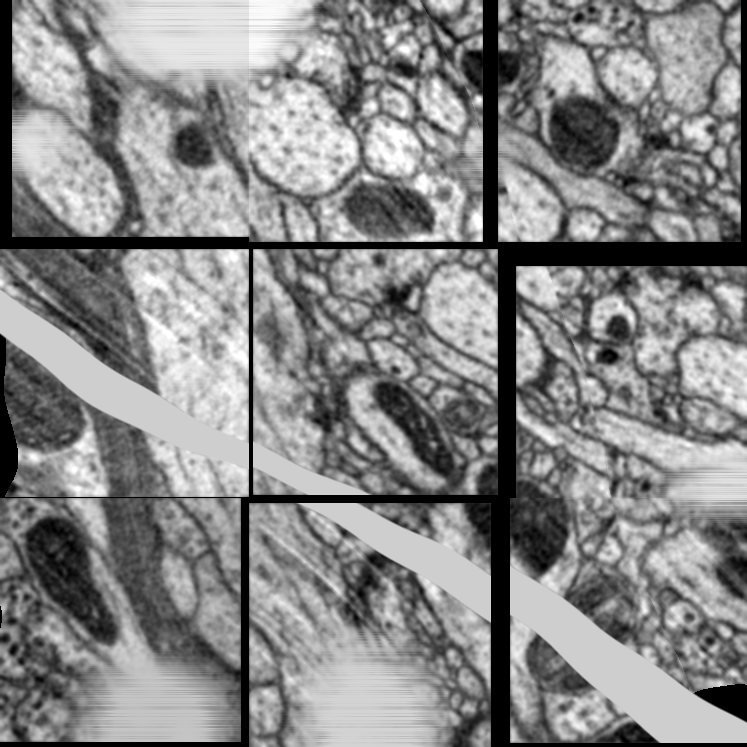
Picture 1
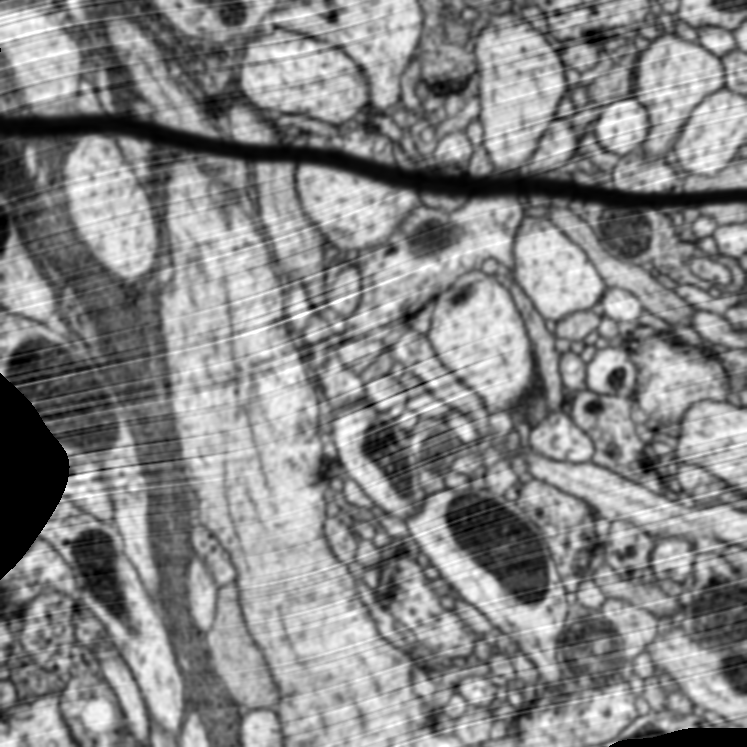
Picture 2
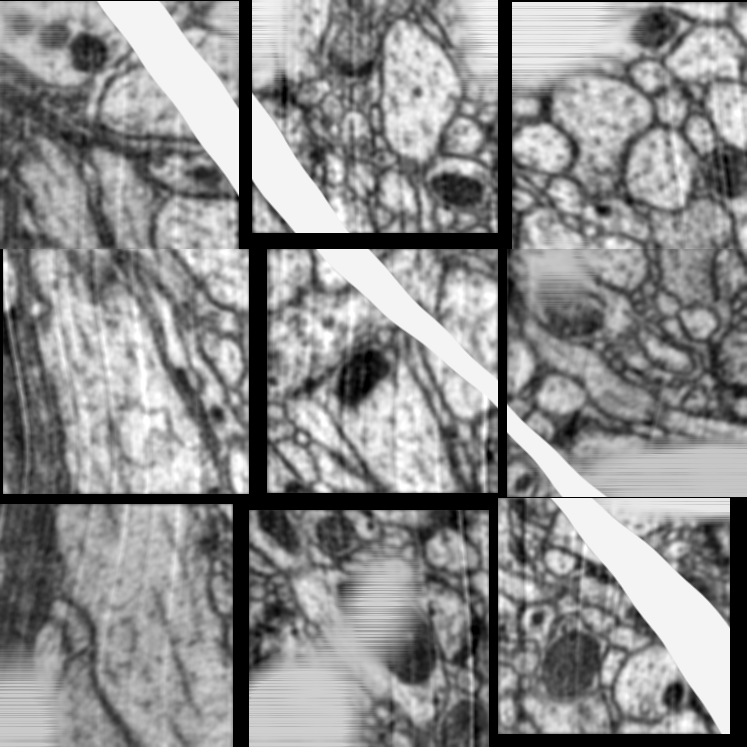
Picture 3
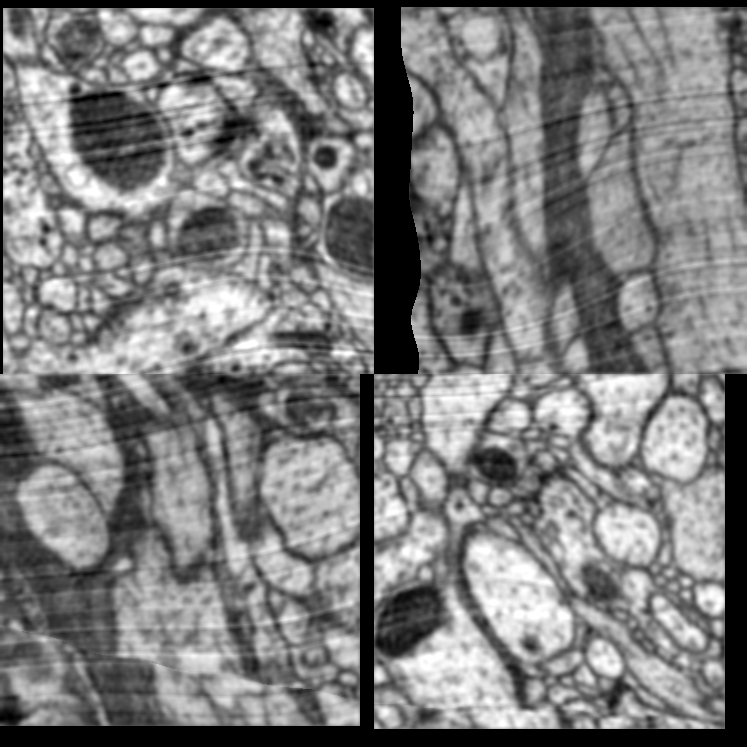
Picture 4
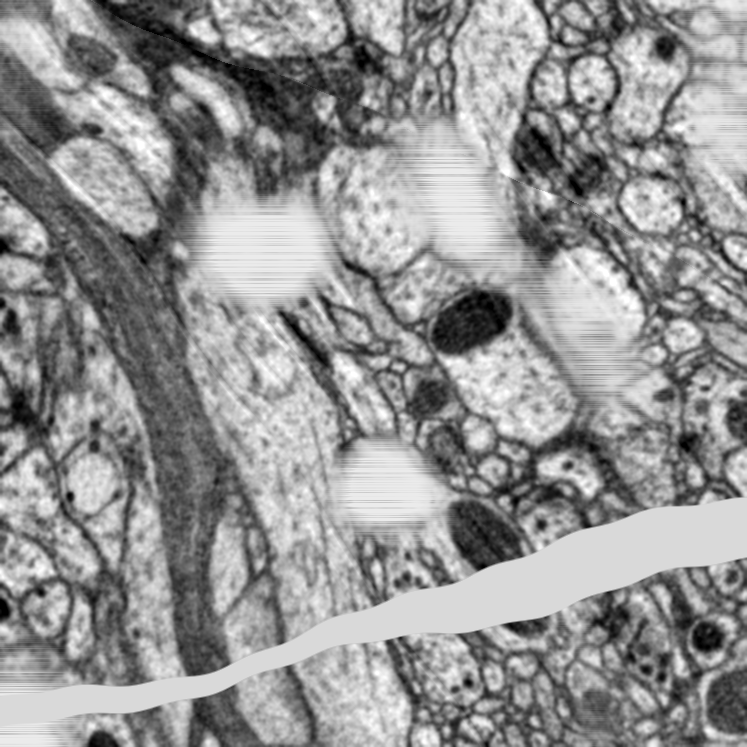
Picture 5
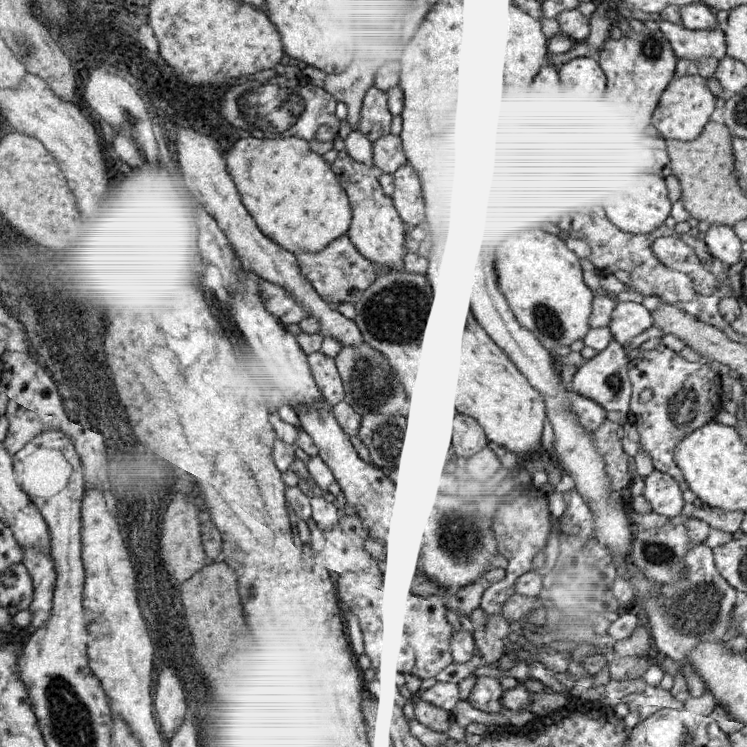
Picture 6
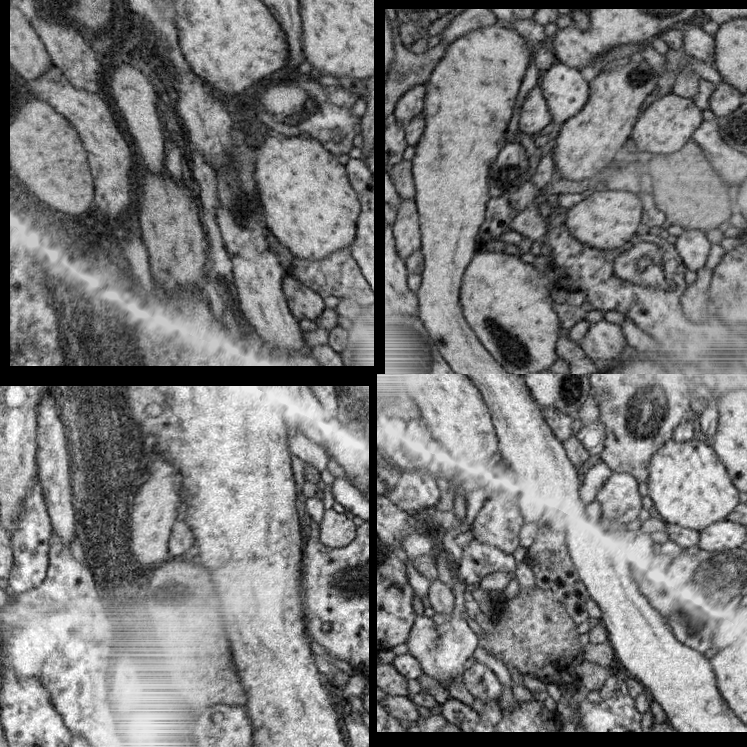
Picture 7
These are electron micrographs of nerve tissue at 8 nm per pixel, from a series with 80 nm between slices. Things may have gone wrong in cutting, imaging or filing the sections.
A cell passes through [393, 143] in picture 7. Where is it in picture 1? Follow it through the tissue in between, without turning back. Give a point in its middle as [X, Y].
[404, 59]

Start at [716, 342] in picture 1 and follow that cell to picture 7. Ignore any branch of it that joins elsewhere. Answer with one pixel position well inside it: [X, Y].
[690, 486]

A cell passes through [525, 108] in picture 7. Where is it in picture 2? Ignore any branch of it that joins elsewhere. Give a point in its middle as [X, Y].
[557, 145]

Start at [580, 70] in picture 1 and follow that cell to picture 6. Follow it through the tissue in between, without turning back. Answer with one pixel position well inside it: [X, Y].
[612, 250]

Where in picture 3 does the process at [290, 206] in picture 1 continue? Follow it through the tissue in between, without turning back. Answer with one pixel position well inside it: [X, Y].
[224, 354]

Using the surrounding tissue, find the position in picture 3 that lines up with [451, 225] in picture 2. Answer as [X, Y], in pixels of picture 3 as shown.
[344, 296]

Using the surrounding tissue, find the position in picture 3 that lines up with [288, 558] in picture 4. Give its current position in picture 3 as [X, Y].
[217, 306]

